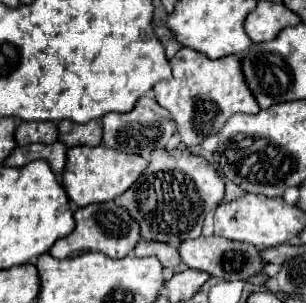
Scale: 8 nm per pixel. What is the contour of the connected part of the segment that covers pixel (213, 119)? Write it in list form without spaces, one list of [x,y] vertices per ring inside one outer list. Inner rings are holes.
[[[180,48],[172,58],[172,78],[168,82],[156,84],[154,100],[166,108],[176,122],[176,134],[180,134],[180,144],[184,148],[194,148],[202,144],[202,140],[210,134],[218,134],[224,122],[236,114],[258,114],[256,100],[248,86],[244,86],[244,74],[240,74],[240,58],[224,56],[220,60],[204,58],[204,54],[196,54],[194,50]],[[224,64],[224,66],[216,66]]]

